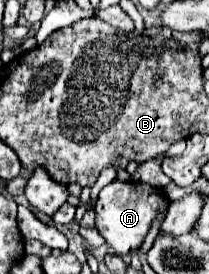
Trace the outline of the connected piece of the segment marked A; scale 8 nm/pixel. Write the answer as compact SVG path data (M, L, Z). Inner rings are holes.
M114 180L108 186L104 186L98 194L96 230L110 244L114 254L118 256L132 254L144 242L146 234L150 232L152 222L158 218L162 210L168 210L168 206L170 206L170 200L156 186L146 186L144 182L132 182L132 180L130 182Z

